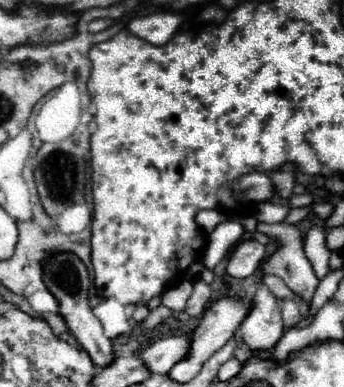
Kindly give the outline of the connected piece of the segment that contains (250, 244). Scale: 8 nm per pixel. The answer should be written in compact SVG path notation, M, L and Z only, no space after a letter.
M243 240L237 244L235 252L227 262L227 274L231 278L247 278L251 276L261 262L265 260L265 246L257 240Z

